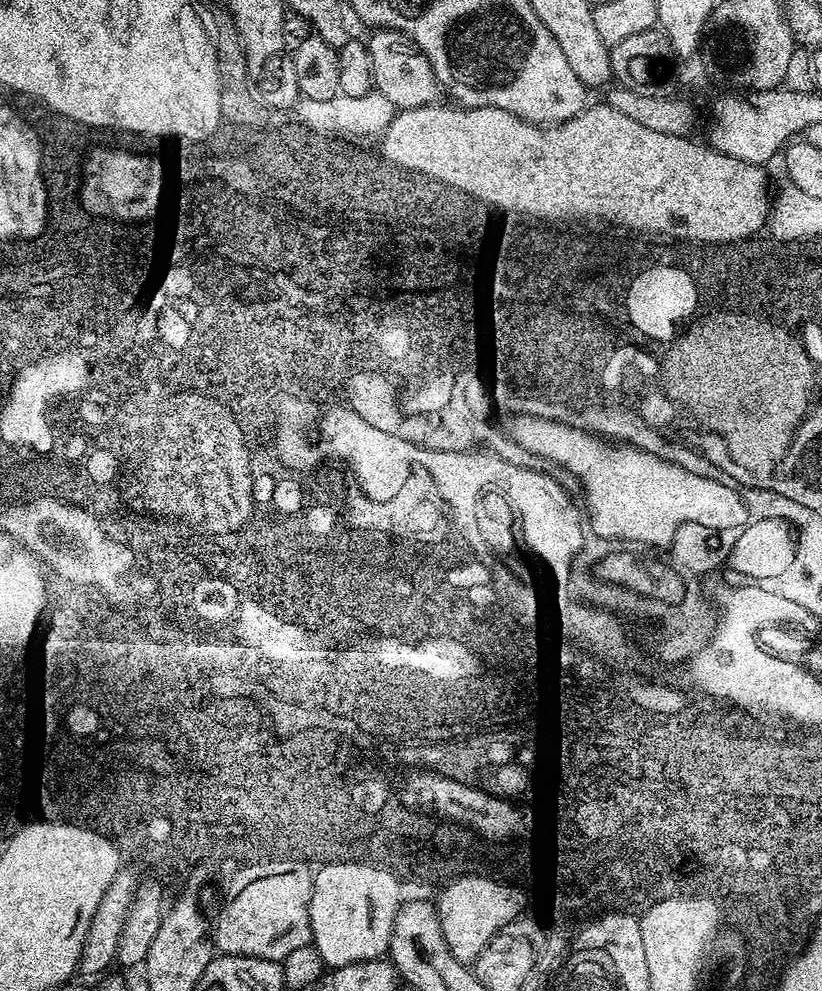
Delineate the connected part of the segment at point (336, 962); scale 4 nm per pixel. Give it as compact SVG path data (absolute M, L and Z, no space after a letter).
M321 867L314 876L312 906L308 909L312 927L312 944L316 953L324 959L329 969L341 968L381 959L389 951L392 942L394 913L401 907L402 898L392 876L373 871L373 867Z

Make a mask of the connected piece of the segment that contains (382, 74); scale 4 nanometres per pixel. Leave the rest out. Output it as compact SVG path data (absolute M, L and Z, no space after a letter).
M377 28L371 35L372 37L367 37L366 43L375 91L386 94L386 98L394 102L397 110L421 108L427 104L435 104L441 99L442 89L434 70L410 37L405 36L403 32L395 32L393 28Z

